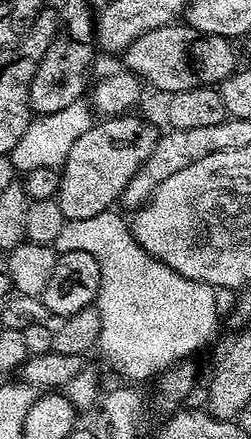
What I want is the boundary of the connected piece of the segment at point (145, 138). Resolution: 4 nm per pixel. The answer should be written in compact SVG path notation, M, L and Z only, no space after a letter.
M137 114L98 119L91 130L71 146L71 154L67 154L59 169L61 181L55 197L66 220L95 218L95 214L110 211L116 205L113 203L124 197L127 182L135 178L139 166L143 166L151 150L155 150L159 129L133 115Z

